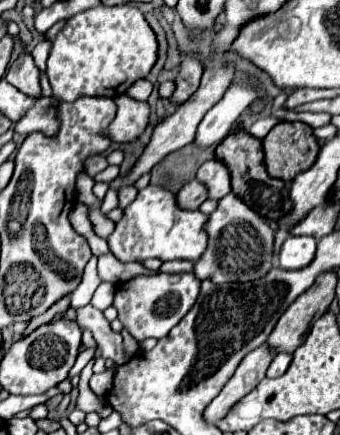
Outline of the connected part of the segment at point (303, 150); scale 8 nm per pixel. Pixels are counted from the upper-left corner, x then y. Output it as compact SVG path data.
M282 122L274 126L262 144L268 174L286 182L308 170L320 152L312 128L304 122Z

